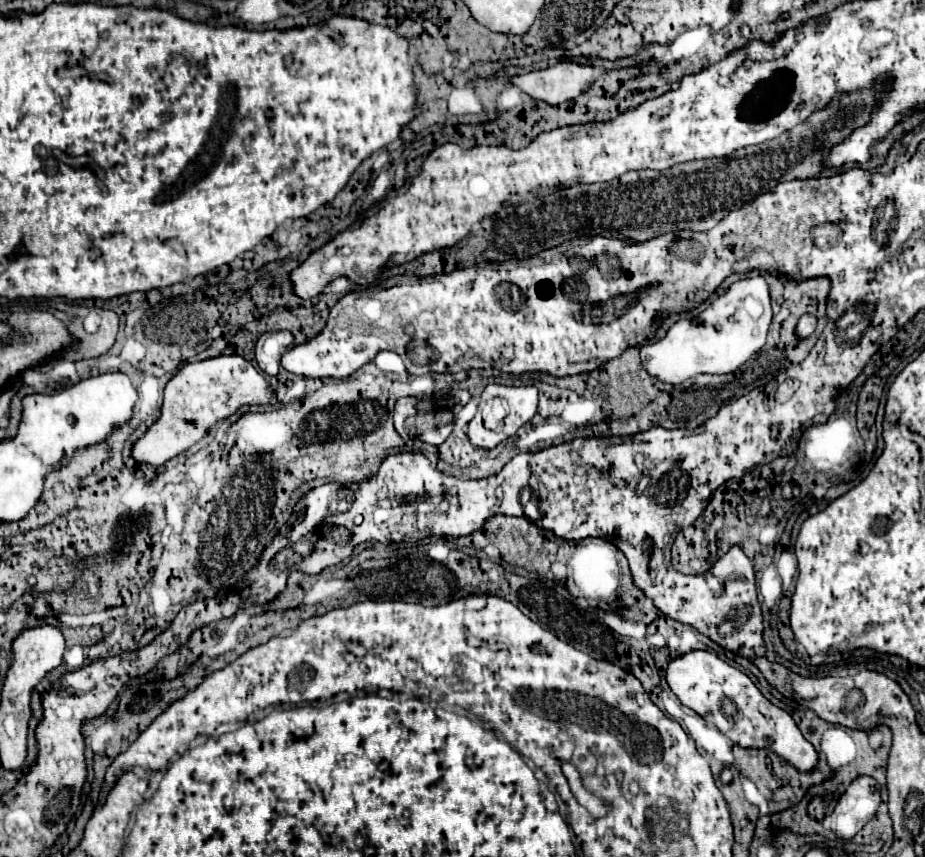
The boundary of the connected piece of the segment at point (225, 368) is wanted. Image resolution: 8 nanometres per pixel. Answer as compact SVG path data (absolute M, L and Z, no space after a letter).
M220 355L198 363L184 365L164 389L164 405L160 419L136 441L132 457L138 463L162 465L184 453L222 419L228 419L244 405L270 405L276 399L274 389L250 361L240 355Z

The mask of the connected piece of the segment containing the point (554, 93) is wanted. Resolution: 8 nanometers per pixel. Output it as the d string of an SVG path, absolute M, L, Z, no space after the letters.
M570 61L512 79L518 89L550 105L558 105L562 101L578 97L584 89L592 85L592 81L594 69L590 65L576 65Z

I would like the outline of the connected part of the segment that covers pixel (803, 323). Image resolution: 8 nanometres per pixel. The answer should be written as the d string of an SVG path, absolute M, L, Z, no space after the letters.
M808 313L802 315L802 317L798 319L798 323L796 323L796 329L794 329L796 337L798 337L798 339L808 339L808 337L814 333L816 323L818 323L818 319L816 319L814 315L808 315Z

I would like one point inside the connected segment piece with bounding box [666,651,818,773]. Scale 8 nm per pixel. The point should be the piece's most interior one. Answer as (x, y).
(724, 696)

